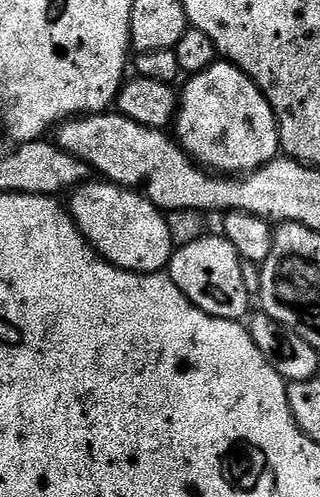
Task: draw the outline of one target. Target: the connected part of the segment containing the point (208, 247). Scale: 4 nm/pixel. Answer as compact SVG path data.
M205 235L194 243L179 246L168 262L166 273L180 288L182 295L186 295L186 299L190 299L190 303L194 303L202 311L227 321L240 321L250 313L250 295L246 291L246 282L242 280L244 261L234 243L230 243L222 235L212 236Z

